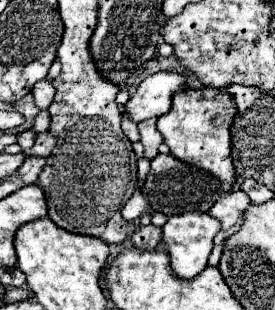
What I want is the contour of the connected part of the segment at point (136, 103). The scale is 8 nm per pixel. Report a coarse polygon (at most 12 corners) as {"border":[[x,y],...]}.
{"border":[[186,74],[140,82],[126,110],[134,122],[162,116],[188,88]]}

